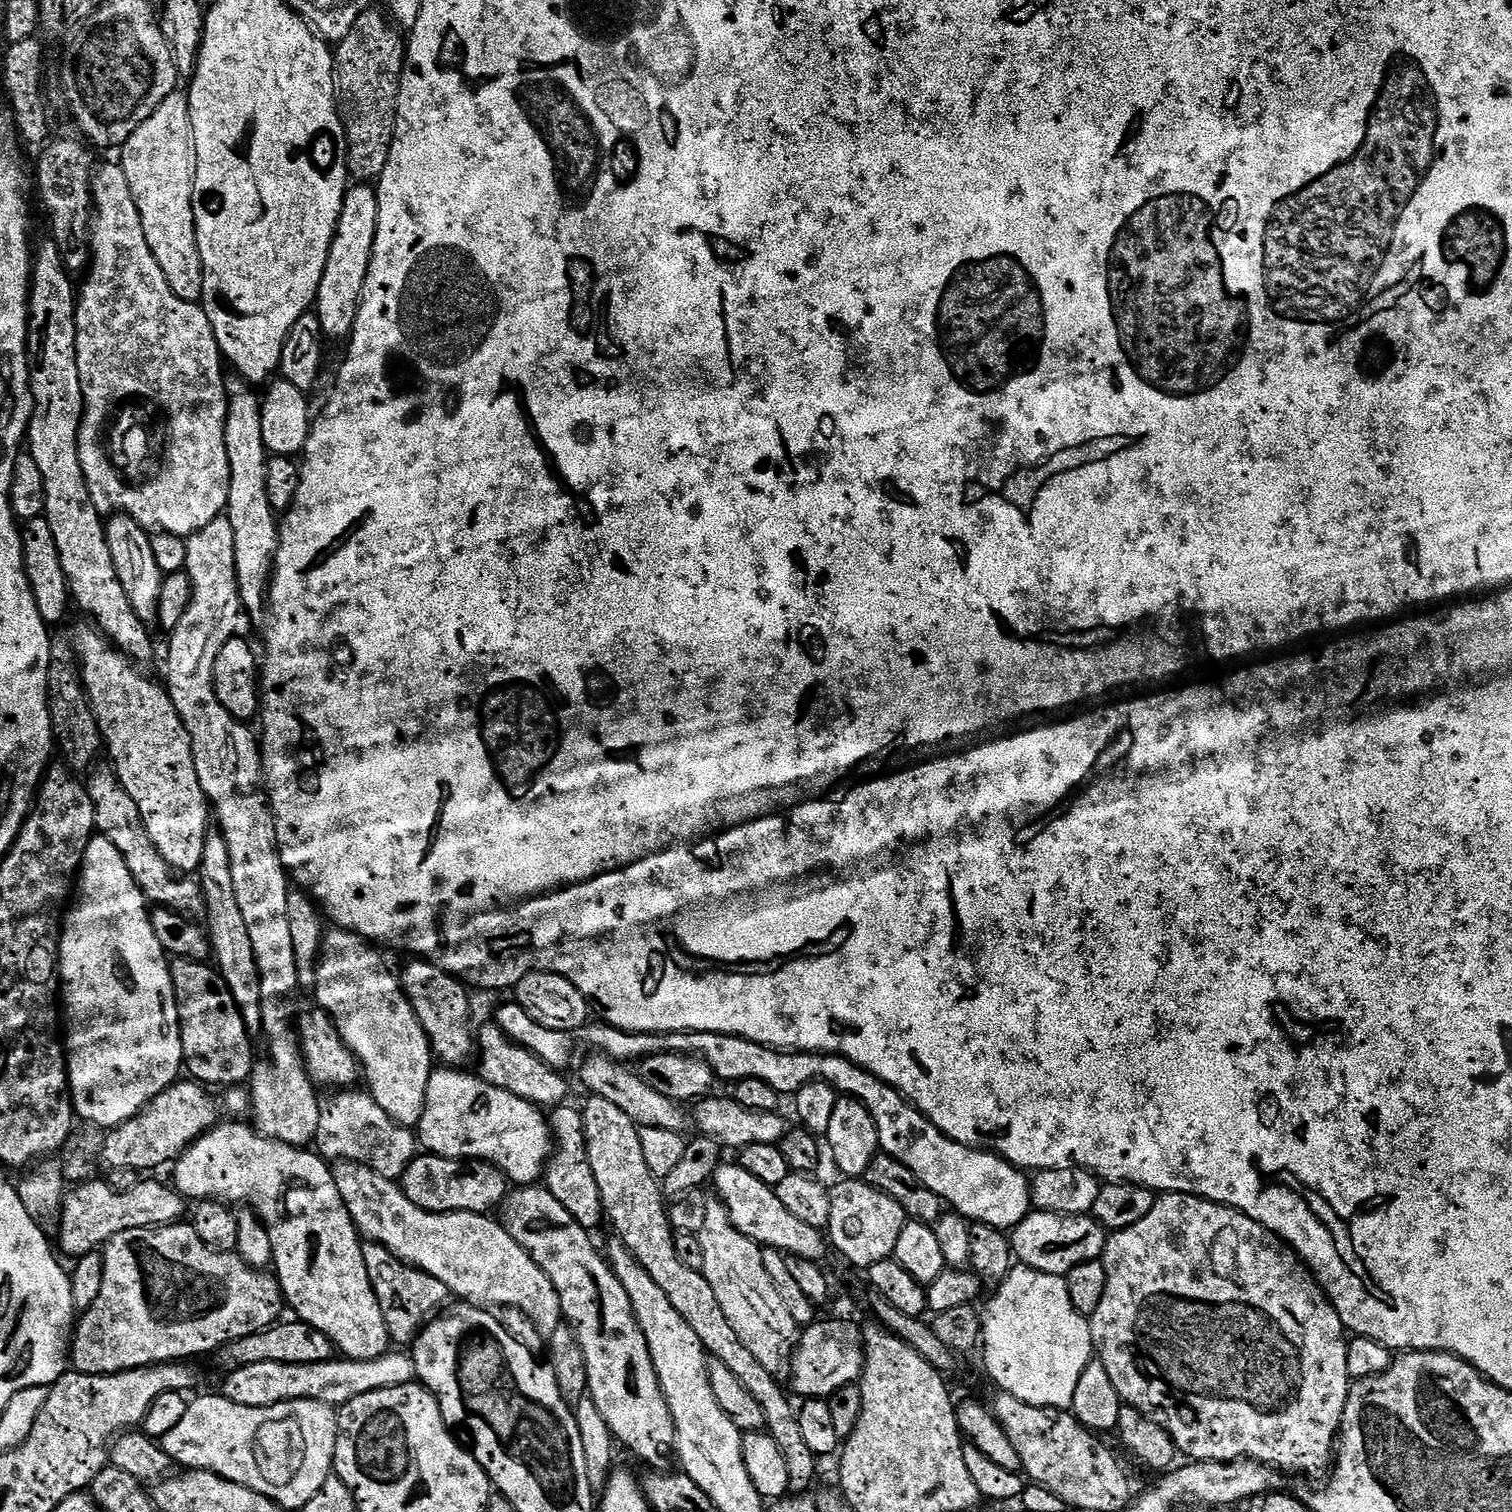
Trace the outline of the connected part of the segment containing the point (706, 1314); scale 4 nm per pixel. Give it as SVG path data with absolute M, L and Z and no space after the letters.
M589 1095L587 1097L587 1099L588 1099L588 1101L586 1101L585 1104L582 1104L582 1111L584 1114L584 1133L586 1134L586 1154L588 1155L588 1161L590 1162L590 1170L594 1170L594 1179L596 1179L596 1181L598 1181L598 1194L602 1198L602 1206L604 1207L604 1214L605 1214L606 1220L607 1220L607 1223L609 1223L609 1222L612 1223L612 1228L614 1231L616 1231L613 1233L615 1233L615 1235L618 1237L618 1239L620 1239L622 1241L622 1243L624 1243L624 1245L627 1246L627 1248L630 1250L630 1254L632 1255L632 1257L634 1257L636 1259L636 1261L638 1263L640 1263L640 1265L642 1265L642 1267L646 1270L646 1274L650 1274L650 1278L654 1278L654 1283L657 1286L659 1286L662 1291L664 1291L666 1293L666 1298L670 1298L671 1304L674 1305L674 1310L678 1310L678 1314L682 1314L682 1318L686 1318L686 1322L689 1324L690 1330L694 1330L694 1334L698 1334L698 1342L702 1342L704 1351L708 1353L709 1357L711 1357L711 1359L713 1359L713 1360L721 1360L722 1362L726 1362L726 1366L730 1370L730 1374L734 1374L734 1378L738 1378L738 1382L742 1382L742 1386L746 1386L746 1390L750 1390L750 1394L754 1394L754 1402L758 1402L758 1406L762 1406L762 1414L764 1415L764 1428L766 1429L768 1435L770 1435L774 1438L774 1442L778 1442L778 1450L782 1450L782 1454L786 1458L786 1470L790 1473L790 1486L788 1487L789 1493L792 1493L792 1494L807 1493L809 1491L808 1487L810 1487L811 1484L814 1483L816 1480L816 1464L818 1464L818 1457L816 1457L815 1454L810 1450L810 1446L806 1446L806 1441L804 1439L804 1435L802 1434L801 1428L799 1428L799 1426L798 1426L797 1405L795 1403L792 1405L791 1402L788 1401L789 1393L786 1391L786 1388L785 1388L786 1393L784 1393L783 1386L780 1385L778 1381L776 1381L779 1379L777 1379L777 1377L774 1375L773 1372L771 1372L770 1370L766 1370L766 1366L762 1366L762 1362L758 1362L758 1358L754 1358L753 1352L744 1343L742 1343L742 1338L738 1338L738 1333L733 1328L730 1327L730 1322L726 1318L726 1313L724 1313L724 1311L722 1311L722 1305L720 1303L718 1303L718 1298L714 1295L714 1289L712 1287L710 1287L710 1282L706 1282L704 1273L699 1272L698 1270L690 1270L690 1268L688 1266L683 1265L682 1258L678 1258L678 1250L676 1249L676 1232L674 1231L672 1224L669 1220L669 1209L670 1208L669 1208L669 1205L666 1203L666 1197L664 1195L664 1189L662 1187L661 1181L659 1179L656 1179L654 1174L652 1174L650 1172L650 1167L646 1166L646 1157L642 1155L642 1138L640 1137L640 1128L638 1127L638 1125L635 1124L635 1122L633 1122L633 1120L630 1119L630 1117L627 1116L627 1114L624 1113L623 1110L618 1110L618 1106L614 1106L614 1102L606 1102L606 1098L598 1098L597 1096L594 1096L594 1095Z

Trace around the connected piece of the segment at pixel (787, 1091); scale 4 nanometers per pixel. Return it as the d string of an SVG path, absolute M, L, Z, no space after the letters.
M592 1022L580 1029L578 1039L589 1044L589 1049L609 1056L617 1062L639 1062L645 1056L659 1052L677 1052L702 1058L714 1070L717 1081L735 1082L742 1078L762 1078L779 1092L781 1097L792 1098L802 1086L815 1080L826 1082L840 1096L852 1096L874 1118L878 1130L880 1152L898 1158L902 1166L914 1170L918 1182L926 1190L934 1190L949 1209L972 1224L985 1224L1001 1230L1017 1228L1033 1211L1032 1186L1029 1177L991 1150L967 1148L942 1134L894 1086L882 1082L874 1074L851 1064L844 1056L830 1056L826 1052L785 1052L767 1048L746 1038L727 1036L717 1032L623 1032L603 1022Z

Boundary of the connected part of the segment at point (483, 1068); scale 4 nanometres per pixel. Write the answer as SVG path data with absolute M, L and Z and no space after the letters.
M488 1022L478 1032L478 1075L490 1086L498 1086L500 1090L510 1090L510 1094L518 1094L518 1098L526 1098L541 1110L551 1110L569 1103L568 1080L559 1068L552 1068L543 1058L531 1052L529 1048L512 1040L494 1022Z

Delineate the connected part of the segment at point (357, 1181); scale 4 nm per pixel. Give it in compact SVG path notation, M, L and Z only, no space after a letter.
M340 1162L335 1165L334 1171L338 1194L342 1194L342 1202L346 1202L346 1210L356 1223L356 1231L365 1241L386 1246L399 1260L438 1278L438 1282L446 1285L453 1297L460 1296L456 1298L461 1301L473 1306L497 1304L500 1308L517 1308L522 1315L532 1319L533 1326L544 1338L558 1330L562 1313L554 1282L550 1282L548 1275L540 1269L538 1262L534 1262L534 1258L530 1258L530 1254L526 1254L523 1246L514 1242L499 1219L491 1220L491 1215L479 1212L427 1212L406 1198L397 1181L382 1178L382 1174L361 1164Z

